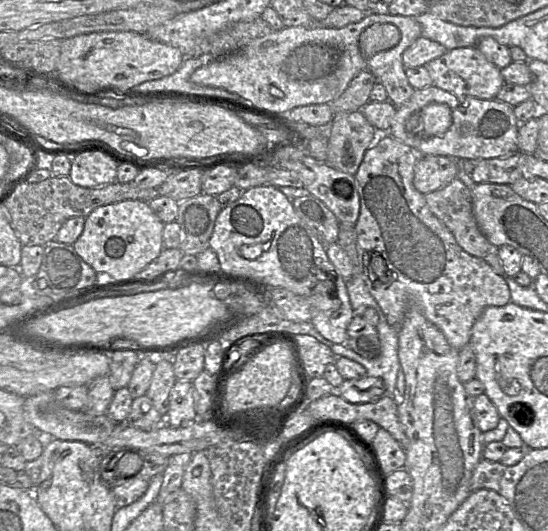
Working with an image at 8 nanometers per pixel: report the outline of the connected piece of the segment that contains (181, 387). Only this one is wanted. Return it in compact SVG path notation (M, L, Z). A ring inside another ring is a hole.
M177 380L170 392L170 404L165 423L172 427L180 427L197 419L193 383Z

